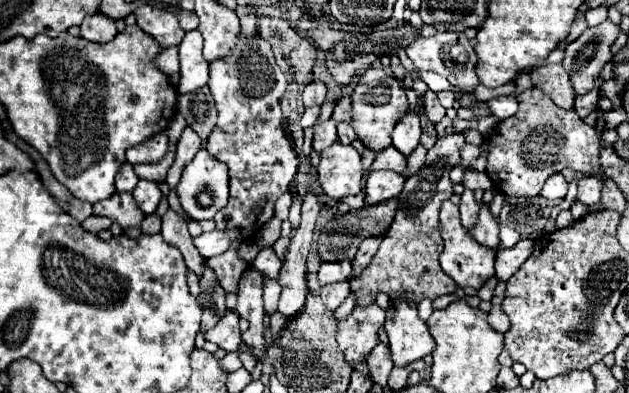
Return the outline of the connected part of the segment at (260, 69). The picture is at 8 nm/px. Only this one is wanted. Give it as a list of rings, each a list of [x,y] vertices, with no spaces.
[[[239,35],[233,55],[209,65],[209,89],[219,117],[205,149],[229,169],[229,203],[217,211],[215,223],[217,229],[243,231],[225,253],[207,259],[207,265],[215,271],[225,293],[237,293],[239,279],[245,269],[249,269],[249,261],[237,255],[241,241],[257,237],[259,229],[273,217],[275,201],[289,191],[297,173],[297,153],[285,133],[285,119],[279,107],[285,87],[287,79],[277,67],[269,43],[261,35],[253,39]]]

